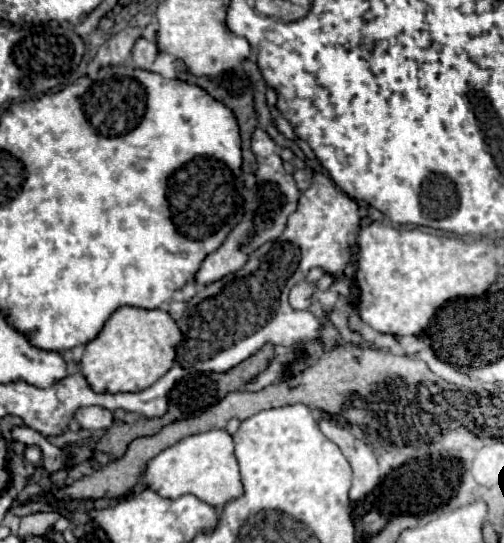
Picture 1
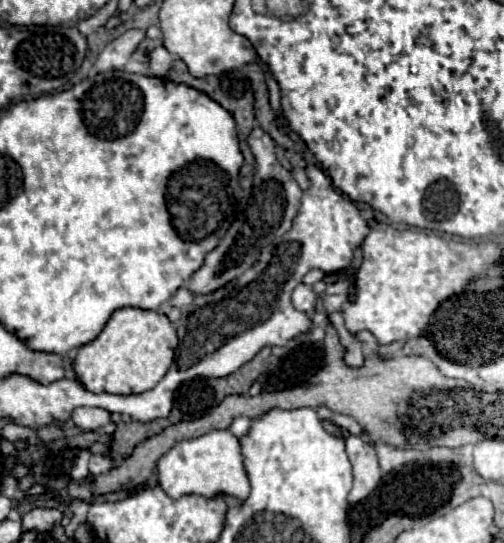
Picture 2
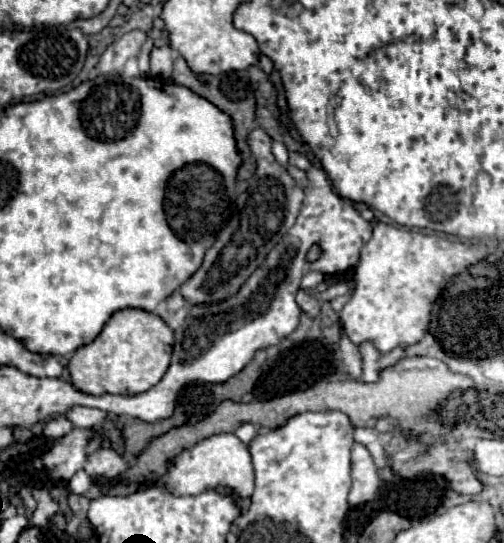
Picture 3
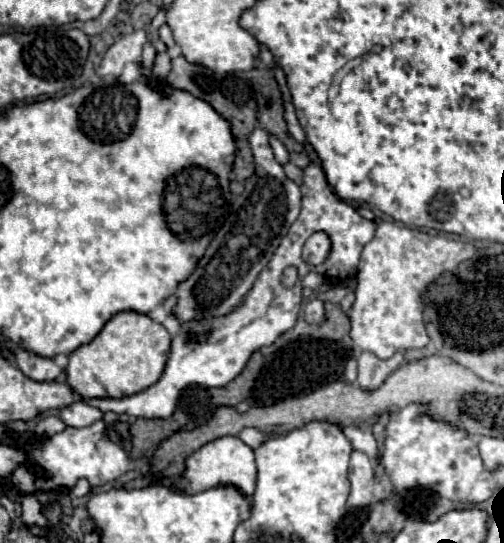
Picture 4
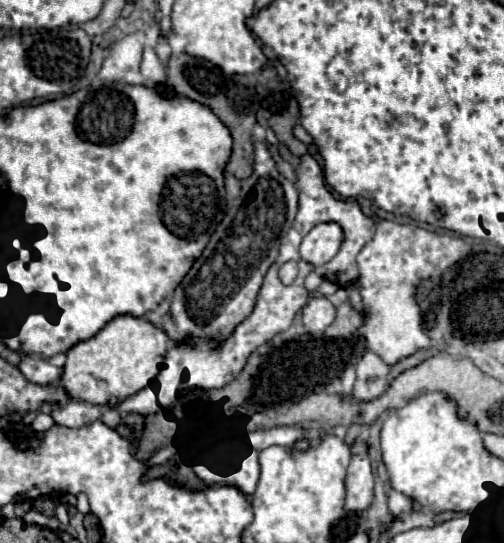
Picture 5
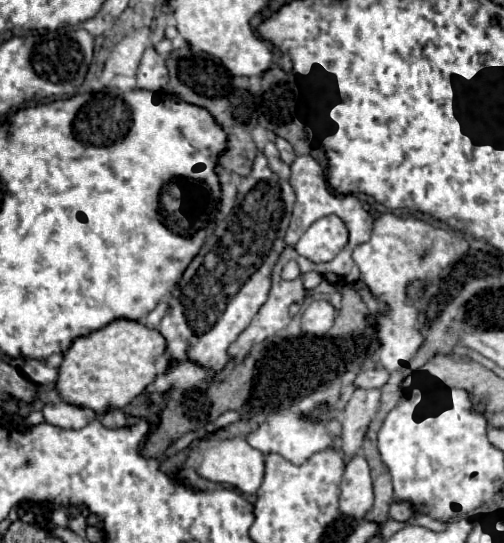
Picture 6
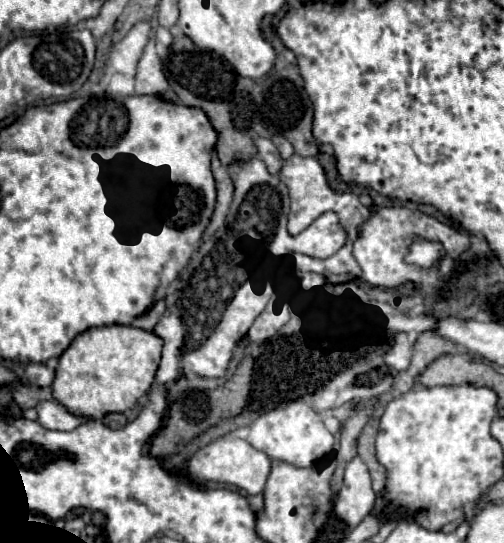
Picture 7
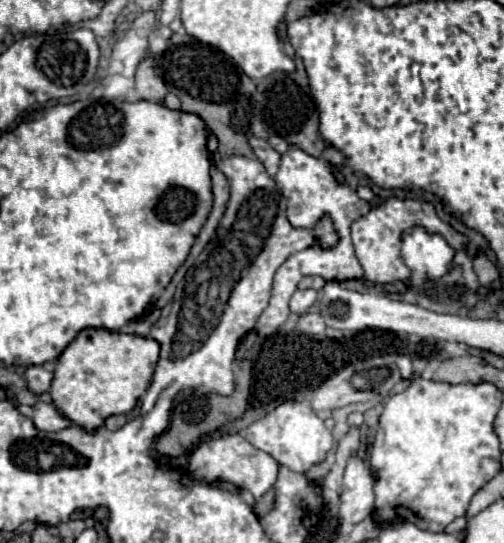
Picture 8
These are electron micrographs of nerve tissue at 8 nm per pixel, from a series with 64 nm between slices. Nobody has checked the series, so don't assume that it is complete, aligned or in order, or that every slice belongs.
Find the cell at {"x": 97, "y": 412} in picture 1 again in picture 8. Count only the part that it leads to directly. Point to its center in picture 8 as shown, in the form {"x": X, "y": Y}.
{"x": 47, "y": 417}

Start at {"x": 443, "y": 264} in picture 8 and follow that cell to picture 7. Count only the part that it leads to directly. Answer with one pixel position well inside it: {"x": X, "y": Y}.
{"x": 424, "y": 253}

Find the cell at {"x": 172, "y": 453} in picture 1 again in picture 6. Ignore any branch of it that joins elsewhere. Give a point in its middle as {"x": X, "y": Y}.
{"x": 233, "y": 462}

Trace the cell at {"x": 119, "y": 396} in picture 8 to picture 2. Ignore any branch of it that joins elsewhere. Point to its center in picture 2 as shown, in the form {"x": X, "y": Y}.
{"x": 134, "y": 353}

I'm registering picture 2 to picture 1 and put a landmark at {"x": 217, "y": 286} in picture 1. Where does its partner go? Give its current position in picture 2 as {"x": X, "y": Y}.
{"x": 217, "y": 286}

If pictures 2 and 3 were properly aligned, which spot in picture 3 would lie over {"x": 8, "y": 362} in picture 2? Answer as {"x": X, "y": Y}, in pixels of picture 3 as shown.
{"x": 8, "y": 362}

